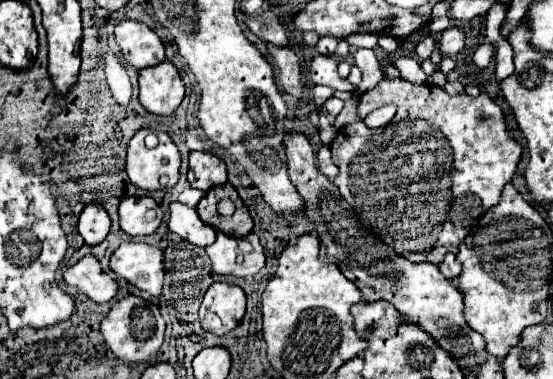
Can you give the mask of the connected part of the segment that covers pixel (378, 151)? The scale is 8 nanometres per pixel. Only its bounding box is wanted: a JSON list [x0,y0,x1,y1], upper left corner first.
[330,77,522,263]

